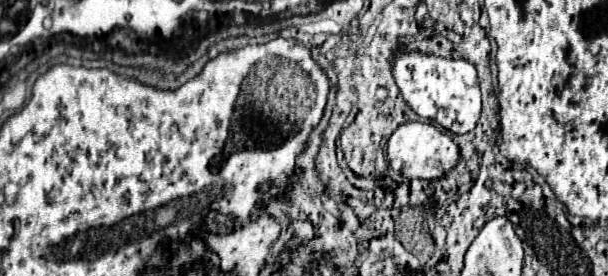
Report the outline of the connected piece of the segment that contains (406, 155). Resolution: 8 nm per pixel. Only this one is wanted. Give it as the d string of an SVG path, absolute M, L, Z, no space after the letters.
M407 121L407 123L399 125L393 131L393 135L391 135L389 141L391 141L389 149L387 149L389 161L399 159L403 163L401 173L407 179L425 179L425 181L431 181L435 177L441 177L441 175L445 175L445 171L451 171L457 165L459 157L461 157L459 155L459 147L453 143L451 137L447 137L435 125L423 123L423 121Z

